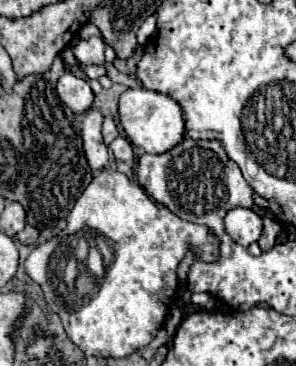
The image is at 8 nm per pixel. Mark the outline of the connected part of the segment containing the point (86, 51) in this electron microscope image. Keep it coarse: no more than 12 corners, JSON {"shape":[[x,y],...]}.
{"shape":[[99,36],[79,40],[73,54],[81,64],[103,64],[105,42]]}

